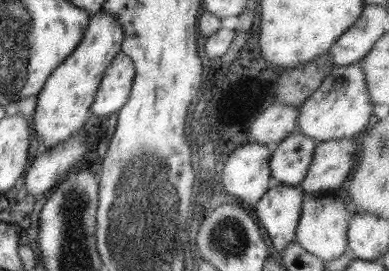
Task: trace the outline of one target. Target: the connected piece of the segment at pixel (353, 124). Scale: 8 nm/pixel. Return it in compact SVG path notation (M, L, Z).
M359 61L347 66L333 66L329 74L323 78L321 85L301 106L297 107L296 130L298 134L316 142L356 140L360 137L373 120L371 115L373 105L369 103L364 80L365 76L363 76Z

